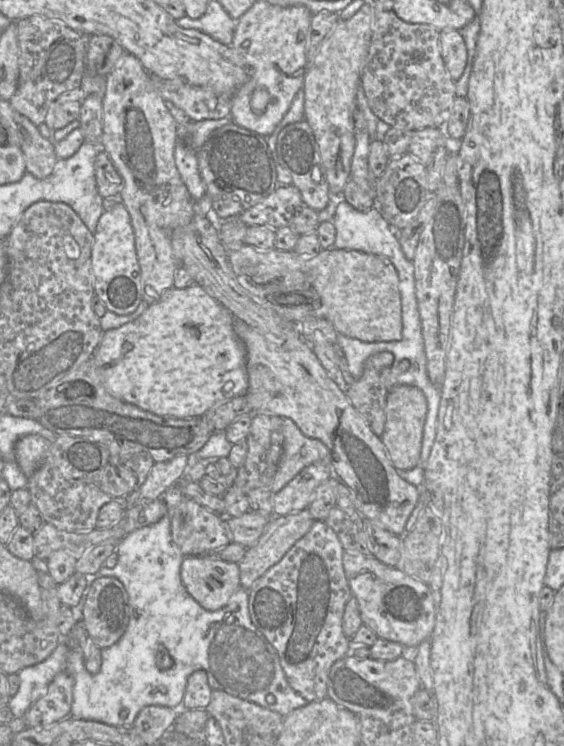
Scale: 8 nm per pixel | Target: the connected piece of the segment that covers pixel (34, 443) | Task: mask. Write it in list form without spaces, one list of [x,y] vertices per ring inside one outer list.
[[[38,434],[25,435],[15,443],[15,459],[22,472],[30,478],[40,467],[51,442]]]

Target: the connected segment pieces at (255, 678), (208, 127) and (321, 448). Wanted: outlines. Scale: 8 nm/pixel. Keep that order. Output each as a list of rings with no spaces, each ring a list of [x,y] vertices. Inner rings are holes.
[[[178,482],[167,489],[160,497],[167,506],[166,515],[158,522],[136,529],[120,540],[116,547],[118,554],[116,566],[107,568],[103,565],[98,571],[98,576],[111,576],[122,582],[129,596],[130,615],[126,631],[119,641],[108,648],[101,649],[100,671],[95,675],[90,674],[85,668],[83,653],[78,645],[70,647],[67,640],[63,639],[44,661],[25,667],[17,673],[20,678],[19,690],[8,703],[14,718],[24,717],[28,709],[47,693],[54,677],[62,671],[68,672],[74,680],[71,717],[111,726],[133,727],[139,712],[150,705],[180,709],[187,679],[190,674],[198,670],[206,672],[208,684],[212,690],[224,691],[237,698],[253,702],[283,717],[308,703],[290,687],[274,647],[252,624],[248,610],[249,590],[239,587],[224,607],[216,611],[208,611],[202,608],[185,589],[180,577],[184,556],[173,542],[170,519],[174,508],[183,497]],[[158,650],[168,652],[173,660],[173,666],[165,670],[158,668],[156,664]]]
[[[231,116],[188,121],[178,126],[174,150],[175,165],[194,200],[199,200],[206,194],[206,186],[199,172],[196,153],[215,129],[230,122],[232,122]]]
[[[283,418],[283,454],[274,477],[271,492],[283,489],[305,467],[329,461],[329,451],[324,443],[305,436],[289,418]]]

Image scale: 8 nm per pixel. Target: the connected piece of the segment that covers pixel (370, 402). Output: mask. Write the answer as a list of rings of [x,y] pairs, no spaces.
[[[383,351],[370,356],[362,376],[345,393],[353,407],[363,416],[372,431],[381,438],[385,422],[385,406],[389,389],[381,379],[383,369],[393,365],[394,355]]]

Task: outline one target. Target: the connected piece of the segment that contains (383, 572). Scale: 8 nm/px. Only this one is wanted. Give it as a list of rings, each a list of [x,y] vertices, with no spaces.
[[[344,551],[342,564],[352,596],[357,600],[362,623],[378,638],[399,643],[405,649],[416,649],[422,641],[430,639],[435,624],[435,607],[426,583],[381,563],[372,555]]]

